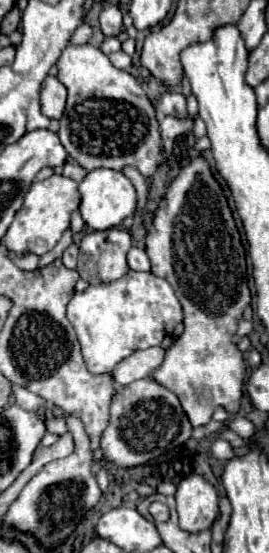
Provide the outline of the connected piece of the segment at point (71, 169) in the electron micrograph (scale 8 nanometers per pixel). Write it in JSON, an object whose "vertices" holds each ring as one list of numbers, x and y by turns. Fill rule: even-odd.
{"vertices":[[66,162,66,164,64,164,64,174,66,174,68,178,76,180,76,182,82,182,88,172,86,172,80,164,76,164,76,162]]}

